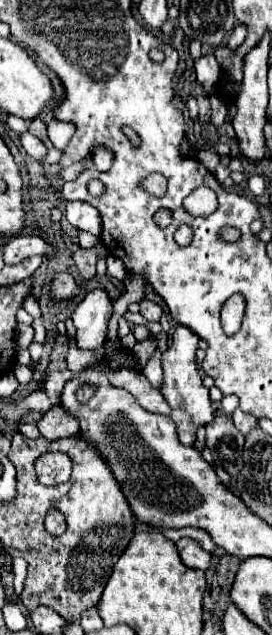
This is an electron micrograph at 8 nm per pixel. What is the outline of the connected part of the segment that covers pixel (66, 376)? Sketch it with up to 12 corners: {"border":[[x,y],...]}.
{"border":[[70,370],[52,372],[44,384],[46,394],[58,406],[58,394],[66,380],[76,374]]}

